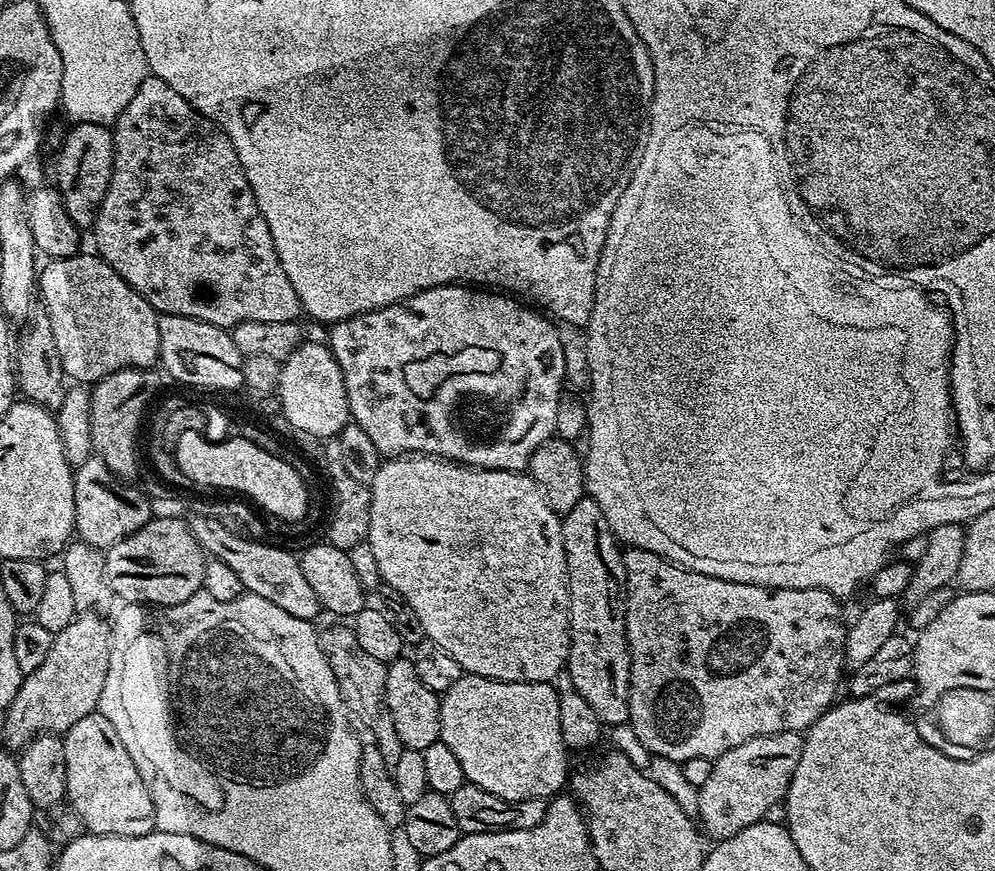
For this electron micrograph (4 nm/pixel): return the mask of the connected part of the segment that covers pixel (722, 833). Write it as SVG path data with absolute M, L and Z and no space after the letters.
M776 732L772 736L759 736L753 740L742 742L742 746L734 746L721 756L712 760L710 778L697 791L696 816L698 824L705 833L713 836L713 841L729 840L744 828L759 824L764 820L766 810L770 806L781 803L787 797L788 787L794 778L794 770L798 770L798 762L804 753L804 736L799 732Z

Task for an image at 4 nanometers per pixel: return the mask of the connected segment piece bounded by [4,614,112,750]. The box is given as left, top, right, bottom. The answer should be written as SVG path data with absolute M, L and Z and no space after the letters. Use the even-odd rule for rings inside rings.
M100 614L77 615L70 626L55 633L46 662L25 675L14 702L6 710L8 721L4 724L4 736L8 739L7 747L23 749L45 730L64 734L86 715L97 711L106 686L111 649L110 624Z

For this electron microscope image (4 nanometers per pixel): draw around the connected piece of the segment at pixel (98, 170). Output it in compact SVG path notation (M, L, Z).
M72 124L68 137L60 148L60 161L56 164L55 187L60 189L64 205L77 227L84 230L96 218L102 198L106 198L106 190L110 186L112 173L112 133L103 124Z

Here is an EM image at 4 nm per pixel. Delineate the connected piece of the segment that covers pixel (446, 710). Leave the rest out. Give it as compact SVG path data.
M461 674L458 682L440 696L440 739L458 758L467 783L503 800L538 800L565 787L570 776L569 753L559 726L559 696L551 683L506 682L485 676Z

